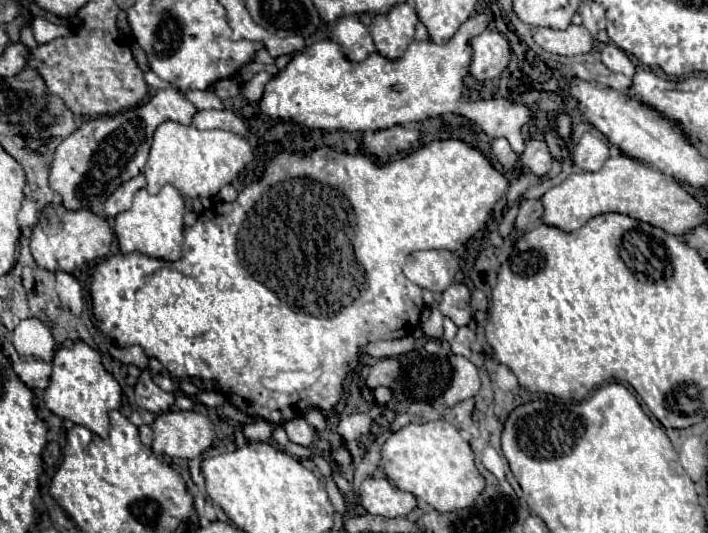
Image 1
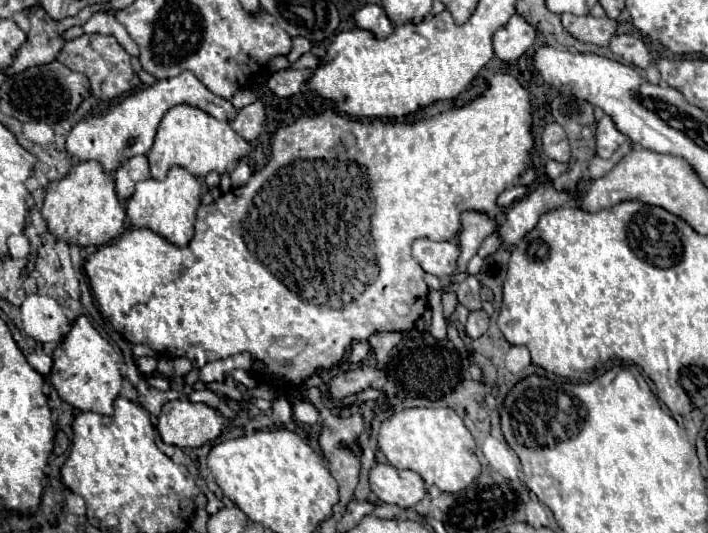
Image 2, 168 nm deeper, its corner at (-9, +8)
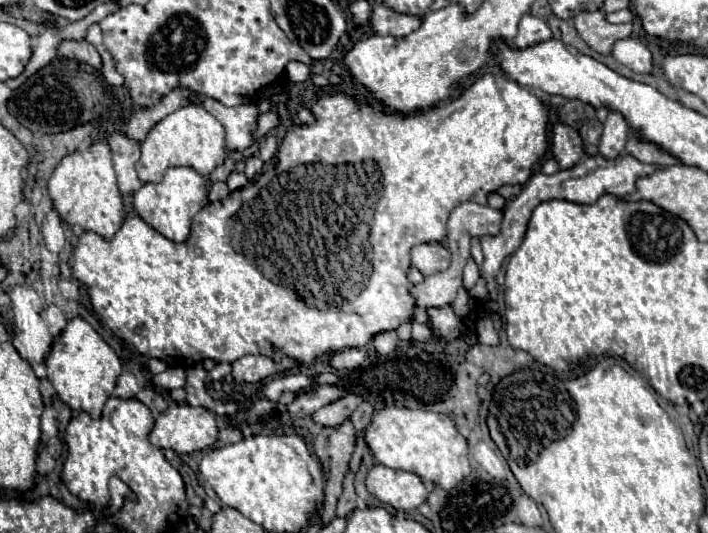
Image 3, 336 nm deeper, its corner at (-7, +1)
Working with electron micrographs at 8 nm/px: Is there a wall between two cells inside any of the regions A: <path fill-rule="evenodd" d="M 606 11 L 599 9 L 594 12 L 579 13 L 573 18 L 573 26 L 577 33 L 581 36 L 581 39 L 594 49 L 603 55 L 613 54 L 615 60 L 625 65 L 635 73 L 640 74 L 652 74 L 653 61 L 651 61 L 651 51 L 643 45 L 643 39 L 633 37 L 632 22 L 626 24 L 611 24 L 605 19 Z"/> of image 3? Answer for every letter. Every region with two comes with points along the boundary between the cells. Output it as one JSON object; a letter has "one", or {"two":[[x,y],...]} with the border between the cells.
{"A":{"two":[[632,36],[629,35],[619,39],[612,46],[612,53]]}}

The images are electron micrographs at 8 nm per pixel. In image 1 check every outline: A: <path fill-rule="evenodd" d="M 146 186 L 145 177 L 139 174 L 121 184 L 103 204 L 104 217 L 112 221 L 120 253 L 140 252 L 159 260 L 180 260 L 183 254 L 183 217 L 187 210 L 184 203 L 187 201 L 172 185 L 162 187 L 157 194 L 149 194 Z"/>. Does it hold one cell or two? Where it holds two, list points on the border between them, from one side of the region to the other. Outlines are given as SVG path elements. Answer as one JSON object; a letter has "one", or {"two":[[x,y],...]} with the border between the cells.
{"A":{"two":[[144,189],[136,191],[133,194],[131,206],[121,211],[111,220]]}}

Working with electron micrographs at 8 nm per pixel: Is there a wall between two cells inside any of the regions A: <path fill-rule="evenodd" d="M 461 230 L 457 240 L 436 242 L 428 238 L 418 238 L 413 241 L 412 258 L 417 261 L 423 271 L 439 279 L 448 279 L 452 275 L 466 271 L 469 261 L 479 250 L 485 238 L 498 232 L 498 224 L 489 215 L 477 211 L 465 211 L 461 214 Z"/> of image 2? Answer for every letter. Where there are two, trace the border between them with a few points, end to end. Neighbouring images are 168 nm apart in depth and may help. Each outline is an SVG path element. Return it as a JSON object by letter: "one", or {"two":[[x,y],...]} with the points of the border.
{"A":{"two":[[456,240],[459,252],[453,268],[453,274]]}}

